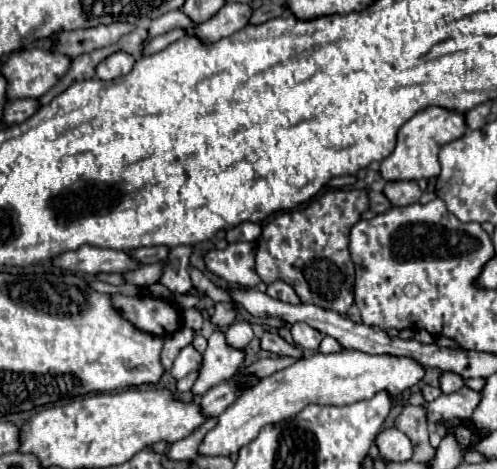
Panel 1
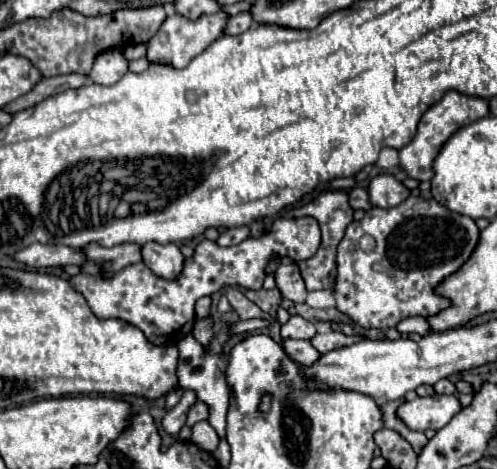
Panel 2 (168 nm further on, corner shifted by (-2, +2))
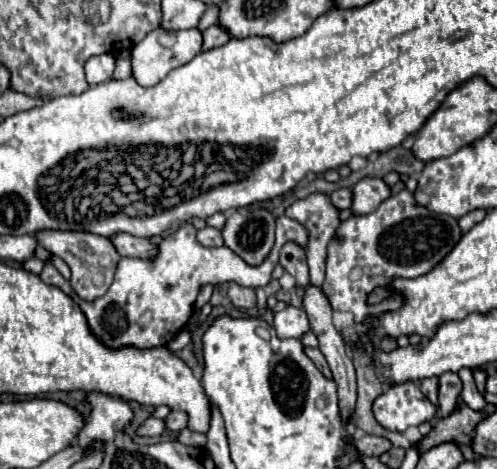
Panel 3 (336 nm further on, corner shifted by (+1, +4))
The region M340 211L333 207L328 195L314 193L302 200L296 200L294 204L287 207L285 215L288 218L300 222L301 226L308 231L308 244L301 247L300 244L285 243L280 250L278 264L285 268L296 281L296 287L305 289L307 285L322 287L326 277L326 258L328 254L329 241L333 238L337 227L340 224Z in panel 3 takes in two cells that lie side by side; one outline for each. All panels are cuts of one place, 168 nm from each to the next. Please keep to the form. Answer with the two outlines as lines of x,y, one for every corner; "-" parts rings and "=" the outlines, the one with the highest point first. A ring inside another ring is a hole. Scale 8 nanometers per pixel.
319,193
296,200
286,209
285,215
308,231
306,260
313,286
322,287
325,281
328,245
340,224
339,212
328,195
=
285,243
280,250
278,264
285,268
296,281
296,287
305,289
310,283
309,268
306,260
306,247
301,247
300,244

